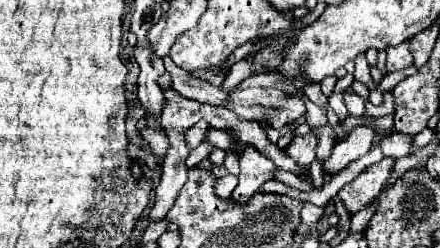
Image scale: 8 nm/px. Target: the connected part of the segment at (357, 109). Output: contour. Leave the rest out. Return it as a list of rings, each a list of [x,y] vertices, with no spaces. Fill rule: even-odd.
[[[349,88],[349,90],[345,90],[345,92],[343,92],[343,100],[345,100],[345,106],[350,115],[355,117],[364,115],[365,100],[363,100],[361,96],[357,96],[357,94],[353,92],[353,88]]]

